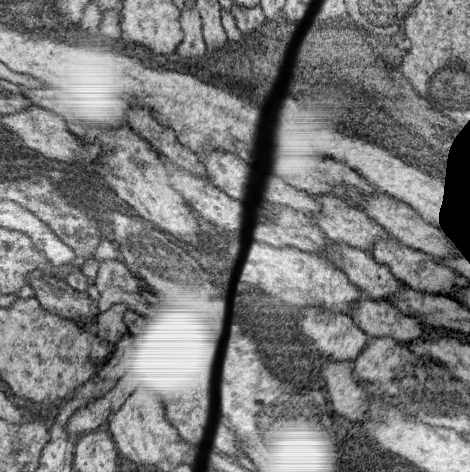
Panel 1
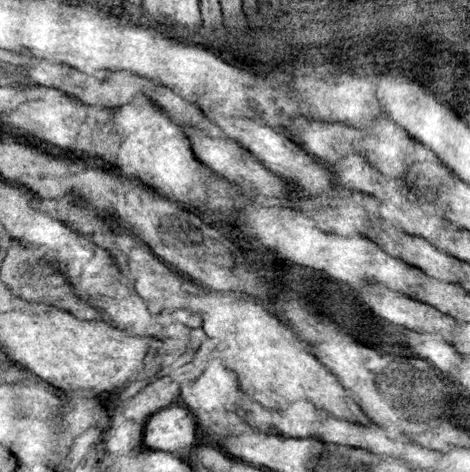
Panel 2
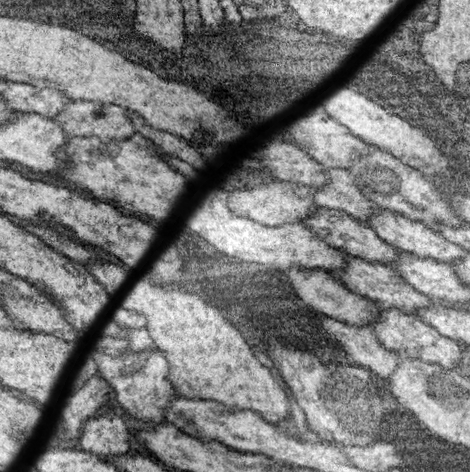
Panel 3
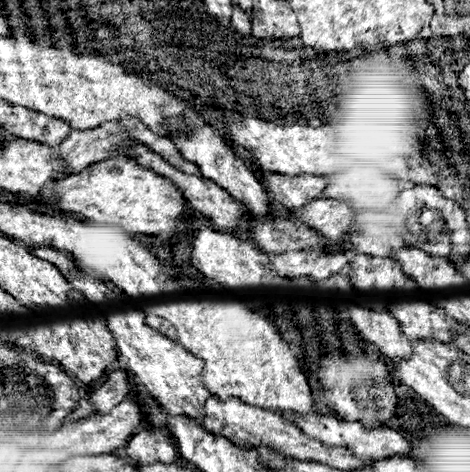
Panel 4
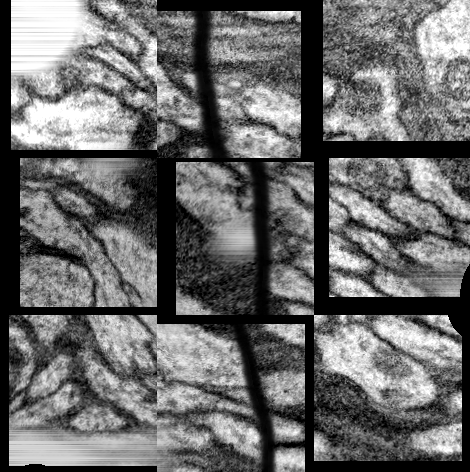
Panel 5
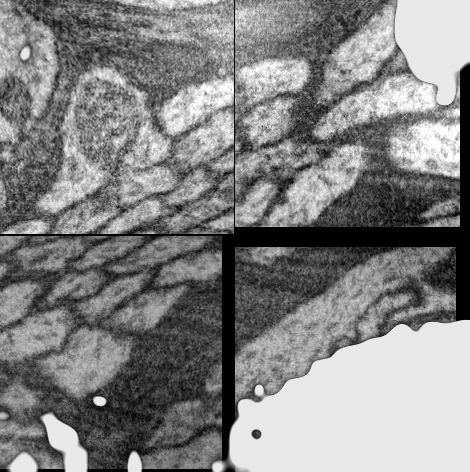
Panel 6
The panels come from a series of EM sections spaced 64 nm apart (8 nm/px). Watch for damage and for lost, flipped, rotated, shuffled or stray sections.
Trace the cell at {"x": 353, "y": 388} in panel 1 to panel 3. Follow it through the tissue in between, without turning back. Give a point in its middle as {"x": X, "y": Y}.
{"x": 362, "y": 345}

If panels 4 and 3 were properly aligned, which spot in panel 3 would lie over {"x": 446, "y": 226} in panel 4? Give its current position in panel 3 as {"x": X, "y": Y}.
{"x": 399, "y": 180}

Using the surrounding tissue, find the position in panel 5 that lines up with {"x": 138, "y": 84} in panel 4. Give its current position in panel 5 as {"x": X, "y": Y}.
{"x": 128, "y": 29}

